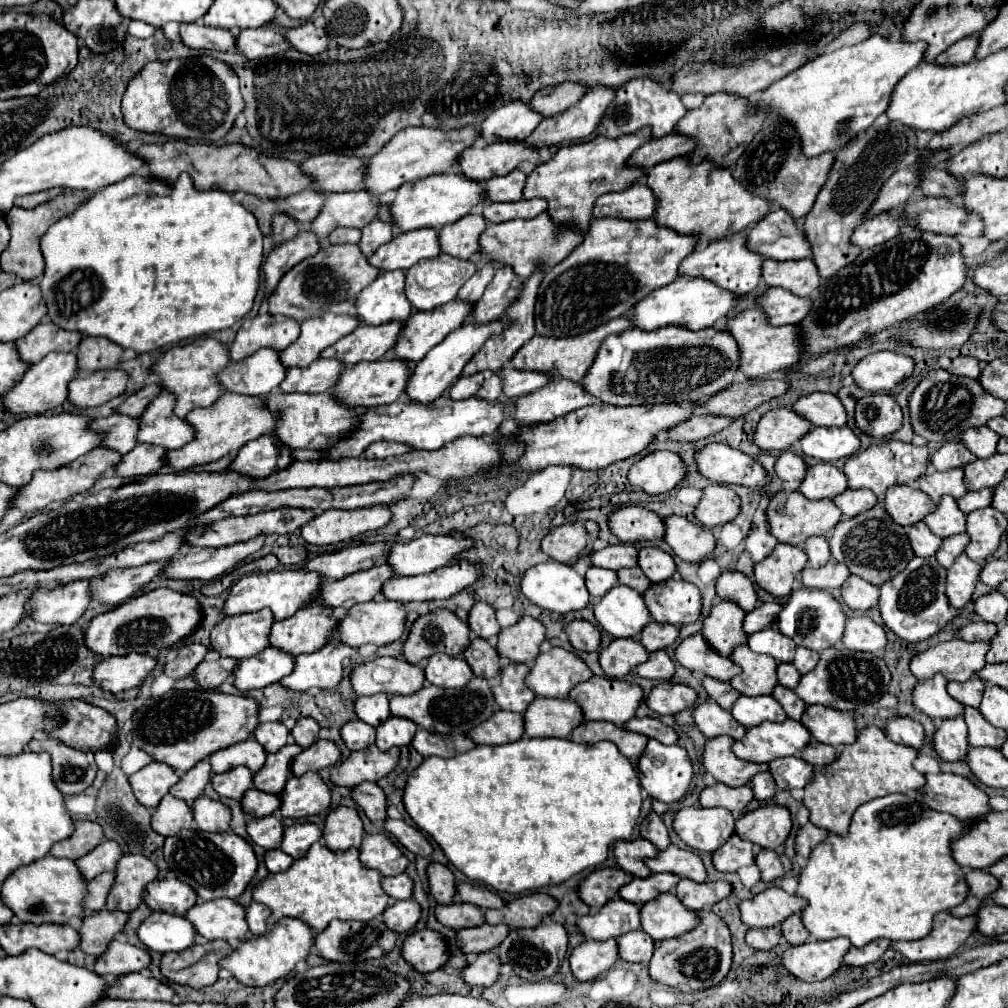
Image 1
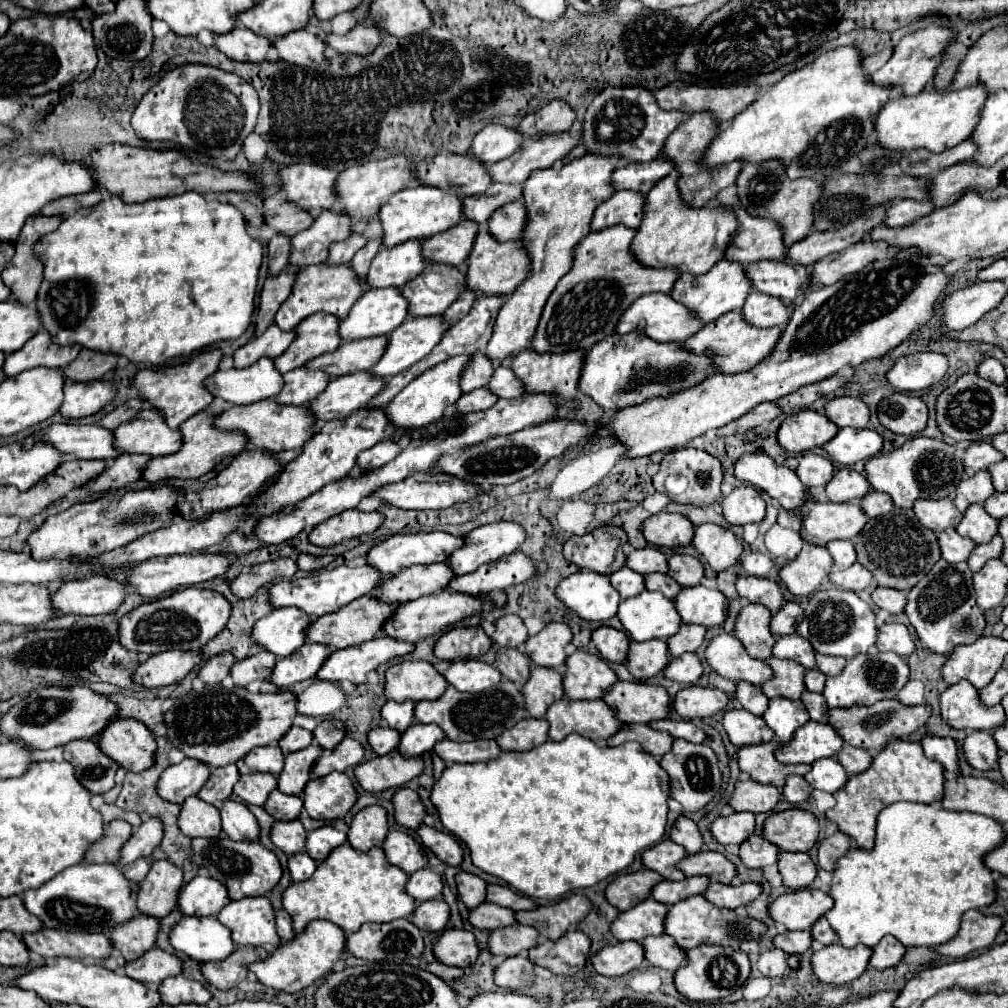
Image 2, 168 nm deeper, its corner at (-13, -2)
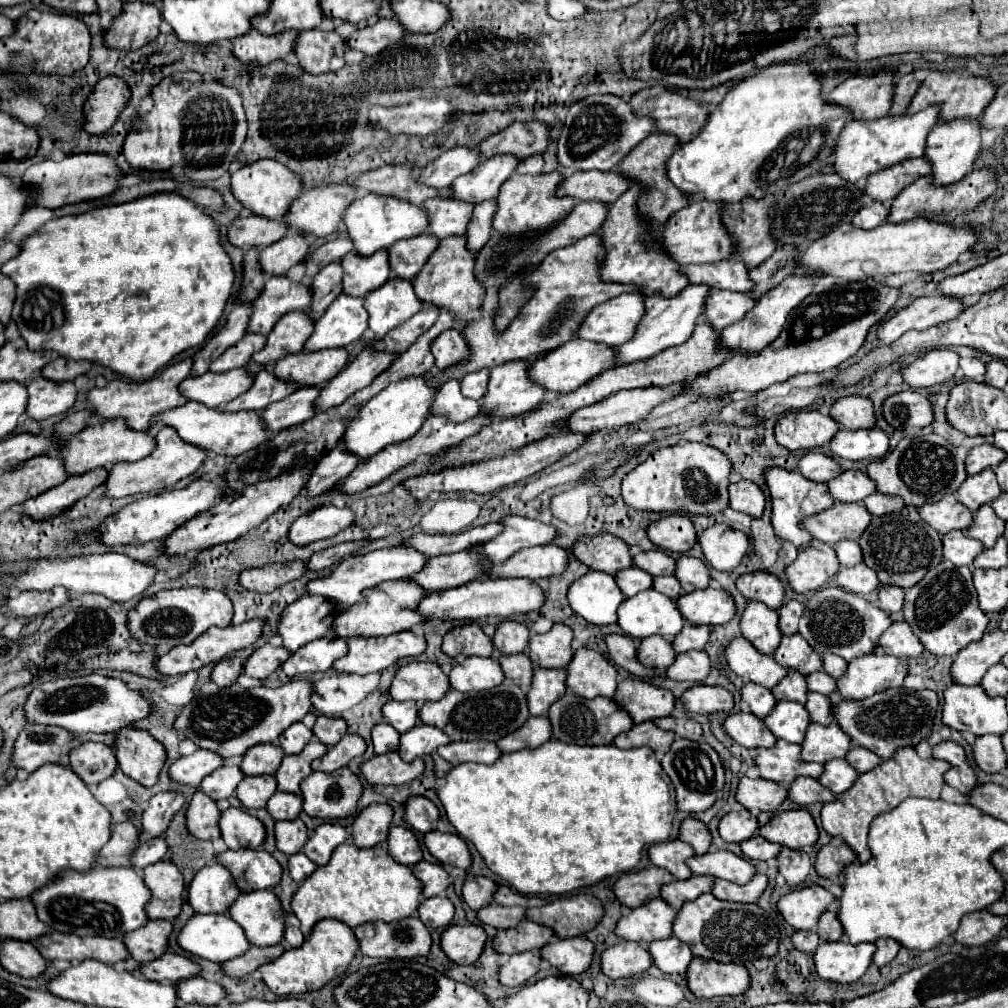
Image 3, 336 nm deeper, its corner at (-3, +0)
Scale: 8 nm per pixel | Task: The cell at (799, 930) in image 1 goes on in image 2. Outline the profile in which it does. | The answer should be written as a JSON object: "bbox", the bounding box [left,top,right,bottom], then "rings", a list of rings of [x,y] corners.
{"bbox":[811,918,837,944],"rings":[[[819,918],[819,920],[813,924],[811,934],[813,934],[813,938],[819,940],[821,944],[835,944],[835,942],[837,942],[837,934],[835,934],[835,930],[829,926],[827,918]]]}

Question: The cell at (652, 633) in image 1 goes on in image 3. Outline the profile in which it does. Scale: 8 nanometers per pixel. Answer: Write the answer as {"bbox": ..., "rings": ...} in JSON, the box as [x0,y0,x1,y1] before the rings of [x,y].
{"bbox":[673,622,709,654],"rings":[[[685,622],[683,632],[679,632],[679,636],[675,636],[673,640],[673,648],[677,654],[689,652],[689,650],[703,650],[707,640],[709,640],[707,626],[693,626],[691,622]]]}

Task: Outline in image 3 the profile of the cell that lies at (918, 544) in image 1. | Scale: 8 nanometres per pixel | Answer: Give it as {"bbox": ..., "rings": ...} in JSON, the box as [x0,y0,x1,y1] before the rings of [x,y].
{"bbox":[943,530,983,566],"rings":[[[955,530],[943,536],[943,556],[955,566],[969,566],[977,554],[983,552],[983,544],[967,538],[963,532]]]}

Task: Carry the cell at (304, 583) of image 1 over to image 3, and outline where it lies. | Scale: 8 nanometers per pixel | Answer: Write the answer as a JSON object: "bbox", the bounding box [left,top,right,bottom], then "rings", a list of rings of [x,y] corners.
{"bbox":[305,546,427,606],"rings":[[[399,546],[399,548],[383,548],[383,550],[369,552],[369,554],[355,554],[355,556],[345,558],[329,576],[311,580],[305,586],[305,592],[309,596],[313,596],[313,594],[323,596],[327,600],[333,600],[335,604],[351,606],[351,604],[355,604],[355,602],[361,600],[361,592],[365,588],[373,588],[373,586],[377,586],[381,582],[387,582],[387,580],[407,578],[407,576],[419,572],[425,566],[425,562],[427,562],[427,558],[423,554],[419,554],[413,548],[405,548],[405,546]]]}

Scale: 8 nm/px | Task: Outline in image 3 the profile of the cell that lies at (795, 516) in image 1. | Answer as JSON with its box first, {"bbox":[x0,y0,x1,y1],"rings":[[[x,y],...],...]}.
{"bbox":[803,502,871,546],"rings":[[[835,502],[827,512],[807,516],[807,520],[803,520],[803,528],[813,538],[833,546],[839,540],[857,540],[869,522],[871,514],[865,506]]]}

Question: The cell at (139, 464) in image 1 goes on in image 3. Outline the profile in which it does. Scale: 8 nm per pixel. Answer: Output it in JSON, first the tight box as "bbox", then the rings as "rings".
{"bbox":[25,468,109,518],"rings":[[[95,468],[79,476],[69,476],[63,484],[53,486],[51,490],[27,500],[25,502],[27,514],[33,518],[47,518],[53,514],[61,514],[77,500],[85,498],[93,488],[105,484],[107,476],[109,476],[107,468]]]}

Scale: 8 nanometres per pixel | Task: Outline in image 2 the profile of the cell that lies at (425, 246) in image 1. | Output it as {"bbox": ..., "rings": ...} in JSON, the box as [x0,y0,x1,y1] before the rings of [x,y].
{"bbox":[367,240,425,288],"rings":[[[419,240],[403,242],[393,250],[381,248],[377,258],[373,258],[367,274],[369,288],[401,288],[405,282],[413,280],[415,274],[419,274],[425,266],[419,248]]]}

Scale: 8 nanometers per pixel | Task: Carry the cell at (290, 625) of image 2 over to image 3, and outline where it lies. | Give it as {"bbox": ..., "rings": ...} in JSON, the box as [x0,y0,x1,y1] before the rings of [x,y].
{"bbox":[277,596,343,652],"rings":[[[303,596],[281,612],[277,636],[283,638],[283,646],[289,652],[295,652],[311,640],[331,636],[331,620],[341,610],[343,606],[323,596]]]}

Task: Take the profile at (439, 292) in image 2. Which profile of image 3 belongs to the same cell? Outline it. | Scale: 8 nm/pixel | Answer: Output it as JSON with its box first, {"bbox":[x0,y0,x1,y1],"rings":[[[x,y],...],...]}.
{"bbox":[365,276,423,338],"rings":[[[393,276],[387,284],[367,294],[365,308],[369,312],[369,328],[377,338],[383,338],[391,328],[415,316],[423,308],[423,302],[415,296],[411,280]]]}

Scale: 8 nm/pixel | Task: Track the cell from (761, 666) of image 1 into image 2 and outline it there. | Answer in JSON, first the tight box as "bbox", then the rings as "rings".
{"bbox":[761,658,805,700],"rings":[[[769,658],[769,666],[773,666],[775,678],[761,684],[767,698],[787,698],[787,700],[799,700],[805,692],[805,668],[797,662],[781,660],[781,658]]]}

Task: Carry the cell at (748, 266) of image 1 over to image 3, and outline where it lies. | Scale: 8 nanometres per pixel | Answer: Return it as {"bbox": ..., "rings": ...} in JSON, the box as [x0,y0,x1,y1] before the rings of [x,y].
{"bbox":[615,284,711,364],"rings":[[[689,284],[683,292],[679,292],[679,296],[671,296],[671,300],[663,300],[663,296],[659,294],[645,296],[645,316],[639,322],[635,336],[629,342],[615,348],[617,364],[631,364],[637,360],[645,360],[665,348],[683,344],[695,330],[695,324],[699,322],[705,310],[705,302],[709,294],[711,294],[711,288],[707,288],[707,284]]]}

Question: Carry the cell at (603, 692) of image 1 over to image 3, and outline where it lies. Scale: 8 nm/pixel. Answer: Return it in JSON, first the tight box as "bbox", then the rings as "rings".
{"bbox":[611,678,675,724],"rings":[[[641,678],[621,680],[611,700],[625,708],[625,712],[629,712],[635,724],[669,716],[675,706],[675,696],[669,690],[659,688]]]}

